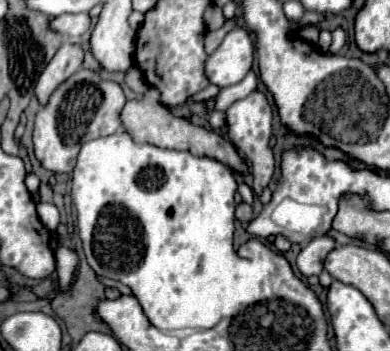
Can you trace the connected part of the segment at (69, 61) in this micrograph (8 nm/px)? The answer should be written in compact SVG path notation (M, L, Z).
M63 43L55 57L49 61L49 65L43 69L39 83L35 87L35 97L39 99L41 105L47 105L47 99L59 87L59 83L67 81L75 71L81 69L83 61L83 49L75 43Z

